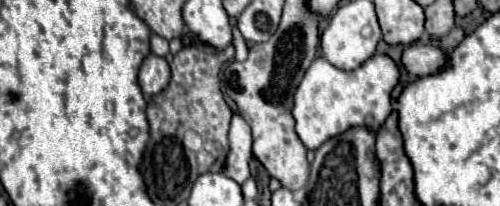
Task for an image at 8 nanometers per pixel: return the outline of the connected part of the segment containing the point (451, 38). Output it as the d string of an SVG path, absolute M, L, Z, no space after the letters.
M454 27L446 37L442 37L442 39L440 39L440 43L442 43L440 47L450 51L450 49L452 49L452 47L456 47L462 39L464 39L464 31L462 31L462 29L458 29L458 27Z

